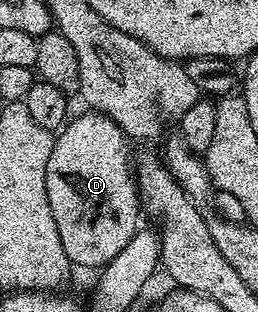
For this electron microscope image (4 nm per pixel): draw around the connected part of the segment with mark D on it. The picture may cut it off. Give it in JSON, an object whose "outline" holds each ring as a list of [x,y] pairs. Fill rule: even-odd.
{"outline":[[[87,115],[81,116],[80,119],[72,118],[54,136],[47,162],[45,189],[49,197],[49,209],[53,209],[53,221],[57,221],[61,245],[76,268],[106,267],[109,261],[113,261],[113,257],[117,257],[117,253],[121,253],[121,249],[125,249],[125,245],[140,226],[139,188],[133,174],[131,151],[127,148],[128,136],[123,134],[123,130],[113,120],[106,117],[98,118],[90,119]]]}

